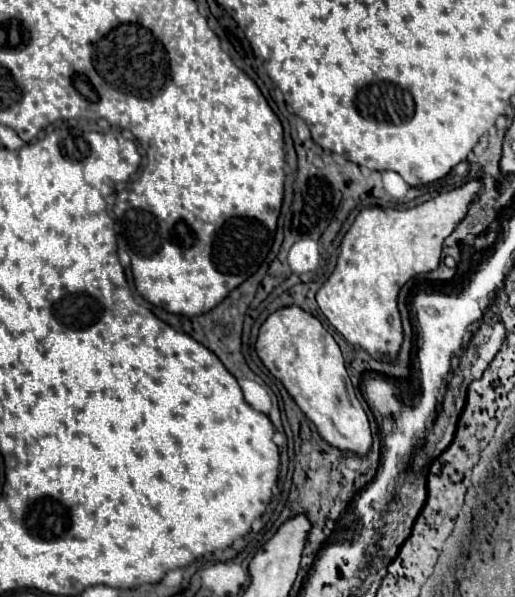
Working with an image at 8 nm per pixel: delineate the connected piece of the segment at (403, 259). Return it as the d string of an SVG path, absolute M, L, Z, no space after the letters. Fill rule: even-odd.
M472 180L460 188L444 192L444 194L440 194L420 206L408 208L408 210L380 208L380 206L370 208L368 206L358 214L358 220L354 220L354 224L342 238L338 264L336 264L332 276L316 292L316 302L318 302L320 312L332 324L332 328L344 336L346 342L362 348L372 358L386 356L390 362L396 360L400 346L402 346L402 322L400 322L400 312L396 306L398 292L412 276L416 276L420 272L432 272L438 266L444 238L450 236L452 230L456 228L456 224L466 216L468 206L472 204L474 194L480 188L482 188L480 180Z

